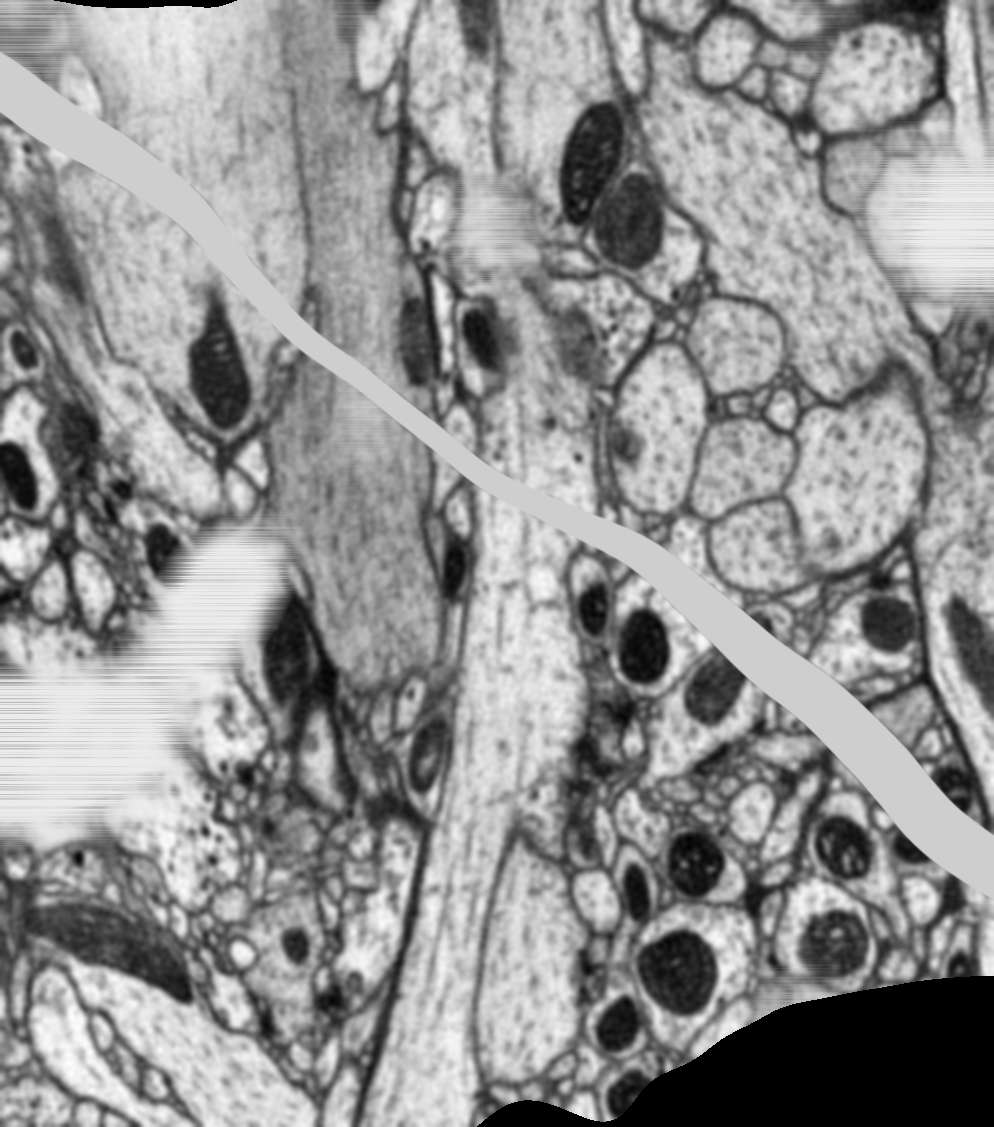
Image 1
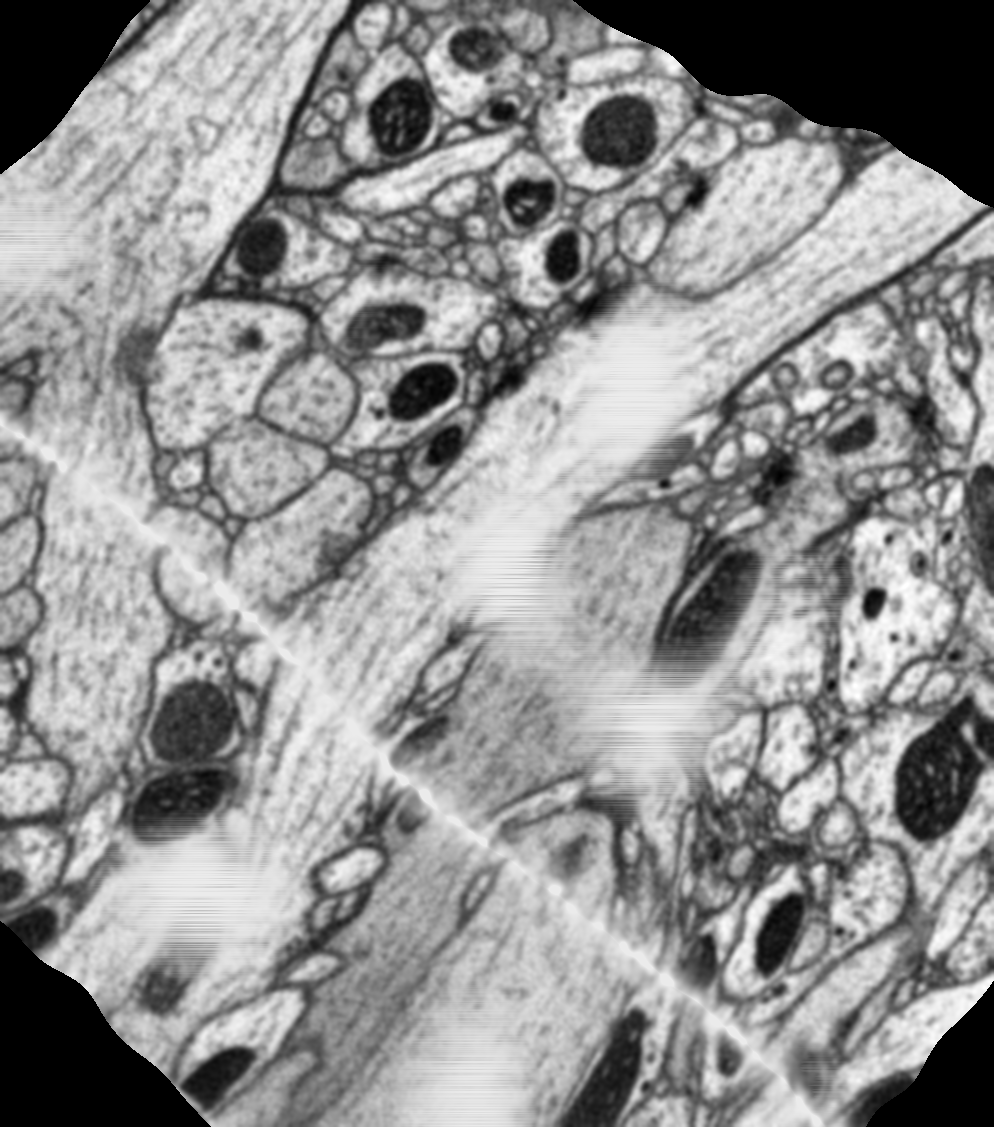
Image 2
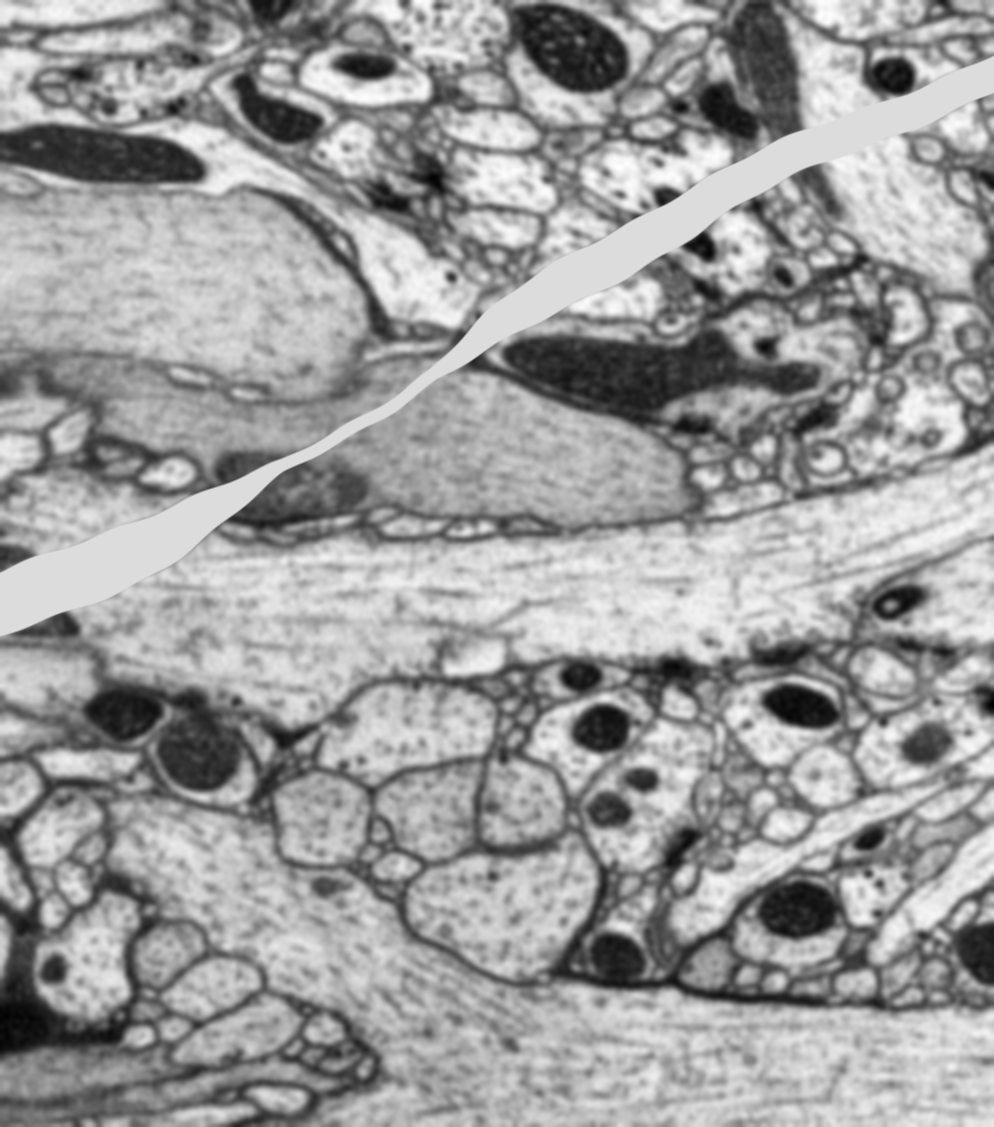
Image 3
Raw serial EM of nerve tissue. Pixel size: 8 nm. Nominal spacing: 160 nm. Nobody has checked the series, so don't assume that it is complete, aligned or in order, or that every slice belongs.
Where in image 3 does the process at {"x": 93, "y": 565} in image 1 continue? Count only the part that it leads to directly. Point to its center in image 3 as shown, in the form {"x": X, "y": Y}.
{"x": 508, "y": 130}

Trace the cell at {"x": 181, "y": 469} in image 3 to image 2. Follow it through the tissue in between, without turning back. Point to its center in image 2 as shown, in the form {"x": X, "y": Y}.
{"x": 361, "y": 865}

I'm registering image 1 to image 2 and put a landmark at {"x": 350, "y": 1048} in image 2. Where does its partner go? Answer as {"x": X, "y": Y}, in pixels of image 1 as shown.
{"x": 296, "y": 98}

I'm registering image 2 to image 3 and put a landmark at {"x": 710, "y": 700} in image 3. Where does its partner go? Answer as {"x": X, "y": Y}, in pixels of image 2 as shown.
{"x": 516, "y": 323}

